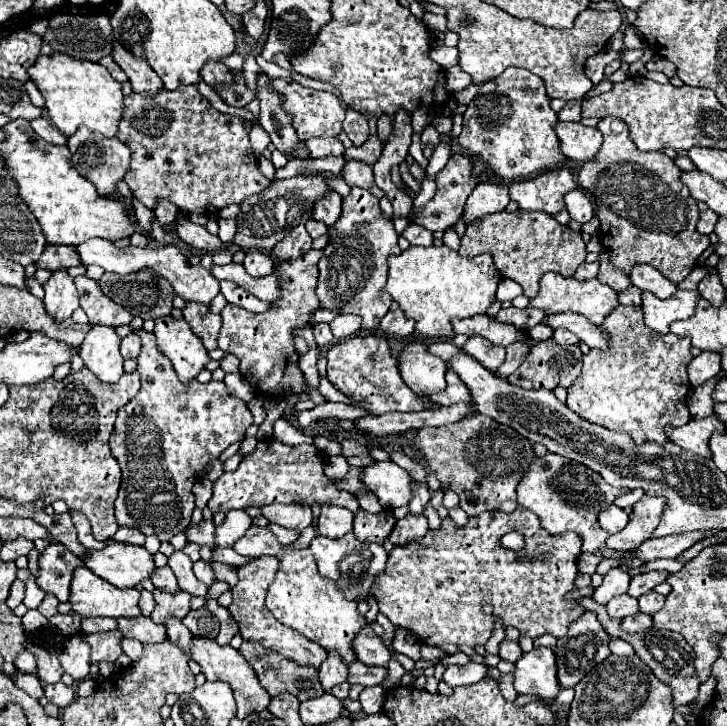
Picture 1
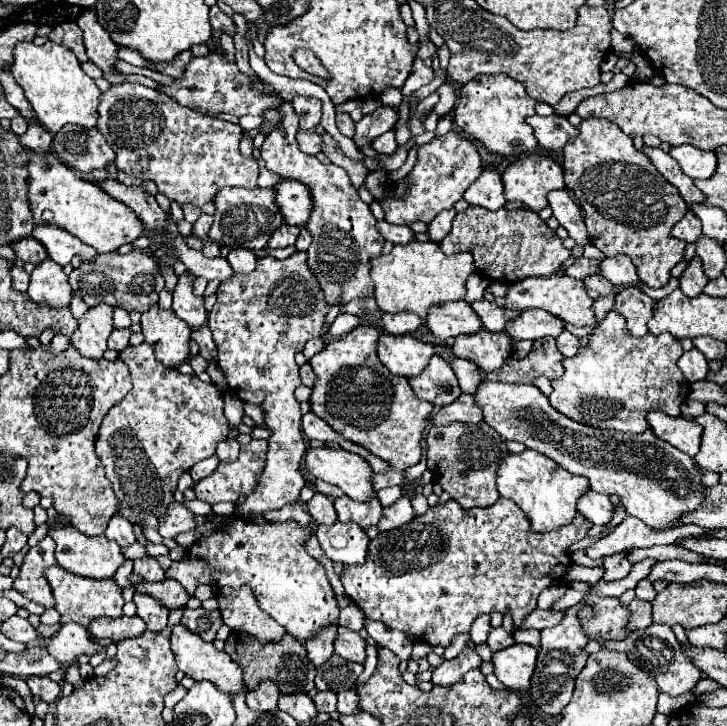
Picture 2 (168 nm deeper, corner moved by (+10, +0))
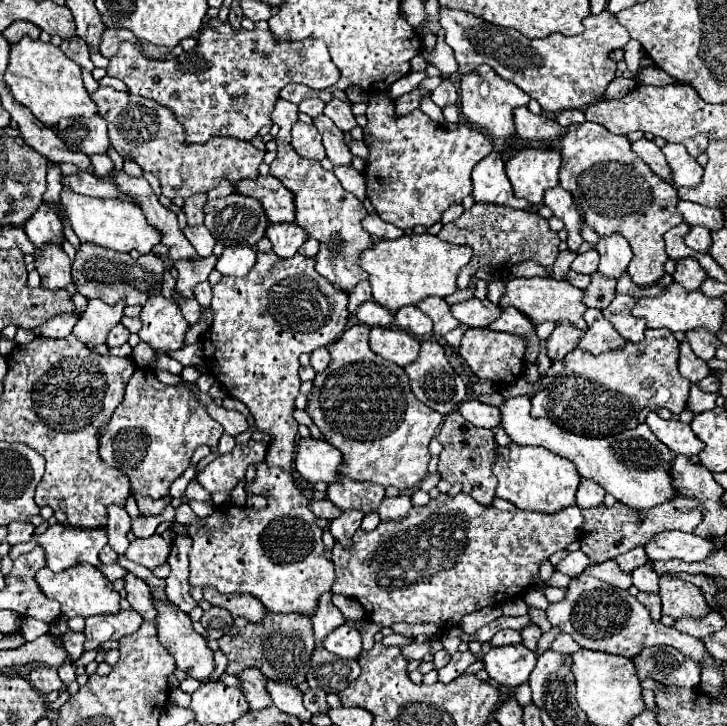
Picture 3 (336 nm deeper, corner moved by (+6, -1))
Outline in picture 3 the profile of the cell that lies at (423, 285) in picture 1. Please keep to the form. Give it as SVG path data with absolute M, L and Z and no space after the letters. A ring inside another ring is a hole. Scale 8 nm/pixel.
M422 233L422 235L404 235L400 239L394 241L378 241L372 249L364 251L360 257L360 267L370 275L370 285L372 285L372 299L376 303L380 303L382 307L386 307L390 313L396 313L400 307L404 305L418 305L420 301L424 301L426 297L446 297L450 293L454 293L456 287L456 275L458 271L468 265L472 259L472 249L466 245L452 245L448 247L448 243L440 241L434 235Z

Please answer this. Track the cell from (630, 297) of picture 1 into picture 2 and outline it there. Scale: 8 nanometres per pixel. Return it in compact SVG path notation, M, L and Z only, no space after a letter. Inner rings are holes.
M592 274L588 278L584 278L584 286L586 286L586 292L596 300L600 296L606 296L610 290L612 290L612 282L604 280L604 276L600 274Z

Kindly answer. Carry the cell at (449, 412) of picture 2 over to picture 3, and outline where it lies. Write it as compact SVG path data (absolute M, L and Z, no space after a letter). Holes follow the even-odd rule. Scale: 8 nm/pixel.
M470 399L470 401L462 401L458 407L460 415L474 423L476 427L486 427L486 429L494 429L500 425L500 411L498 407L480 403L478 399Z

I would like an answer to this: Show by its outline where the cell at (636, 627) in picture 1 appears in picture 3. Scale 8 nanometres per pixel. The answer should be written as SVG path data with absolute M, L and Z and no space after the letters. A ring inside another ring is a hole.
M638 593L638 601L650 611L650 617L652 621L660 621L660 597L658 595L644 595L644 593Z

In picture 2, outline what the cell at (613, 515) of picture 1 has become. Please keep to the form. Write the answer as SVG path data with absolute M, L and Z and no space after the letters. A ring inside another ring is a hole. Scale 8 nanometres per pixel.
M588 490L578 502L578 512L584 514L592 524L604 526L612 518L612 504L606 494L598 494L594 490Z

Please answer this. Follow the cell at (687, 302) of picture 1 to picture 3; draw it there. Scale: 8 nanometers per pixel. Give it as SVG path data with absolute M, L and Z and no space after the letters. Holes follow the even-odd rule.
M616 295L612 303L602 311L602 315L614 325L614 329L632 343L644 339L646 323L644 319L638 319L632 315L632 309L636 305L636 299L630 295Z

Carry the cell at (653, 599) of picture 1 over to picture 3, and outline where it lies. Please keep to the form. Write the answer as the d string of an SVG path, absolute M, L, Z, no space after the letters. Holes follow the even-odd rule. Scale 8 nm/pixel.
M646 563L644 567L638 567L634 573L632 573L632 579L634 579L634 585L644 591L644 593L658 593L658 575L656 571L652 569L650 563Z

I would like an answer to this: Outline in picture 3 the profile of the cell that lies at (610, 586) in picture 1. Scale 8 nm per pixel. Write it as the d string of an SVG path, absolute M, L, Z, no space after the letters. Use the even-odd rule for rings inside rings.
M636 547L636 549L628 551L628 553L622 553L622 555L618 555L614 561L618 563L620 571L624 571L624 573L632 573L636 567L644 565L644 563L648 561L648 557L646 557L646 551L644 551L644 547Z

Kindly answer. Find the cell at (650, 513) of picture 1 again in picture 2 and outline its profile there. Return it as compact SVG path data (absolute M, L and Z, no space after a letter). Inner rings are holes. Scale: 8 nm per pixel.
M626 516L624 522L616 526L612 534L590 546L586 554L596 560L632 548L650 548L656 544L674 544L672 530L652 530L650 526L644 526L644 522L640 522L638 518Z

